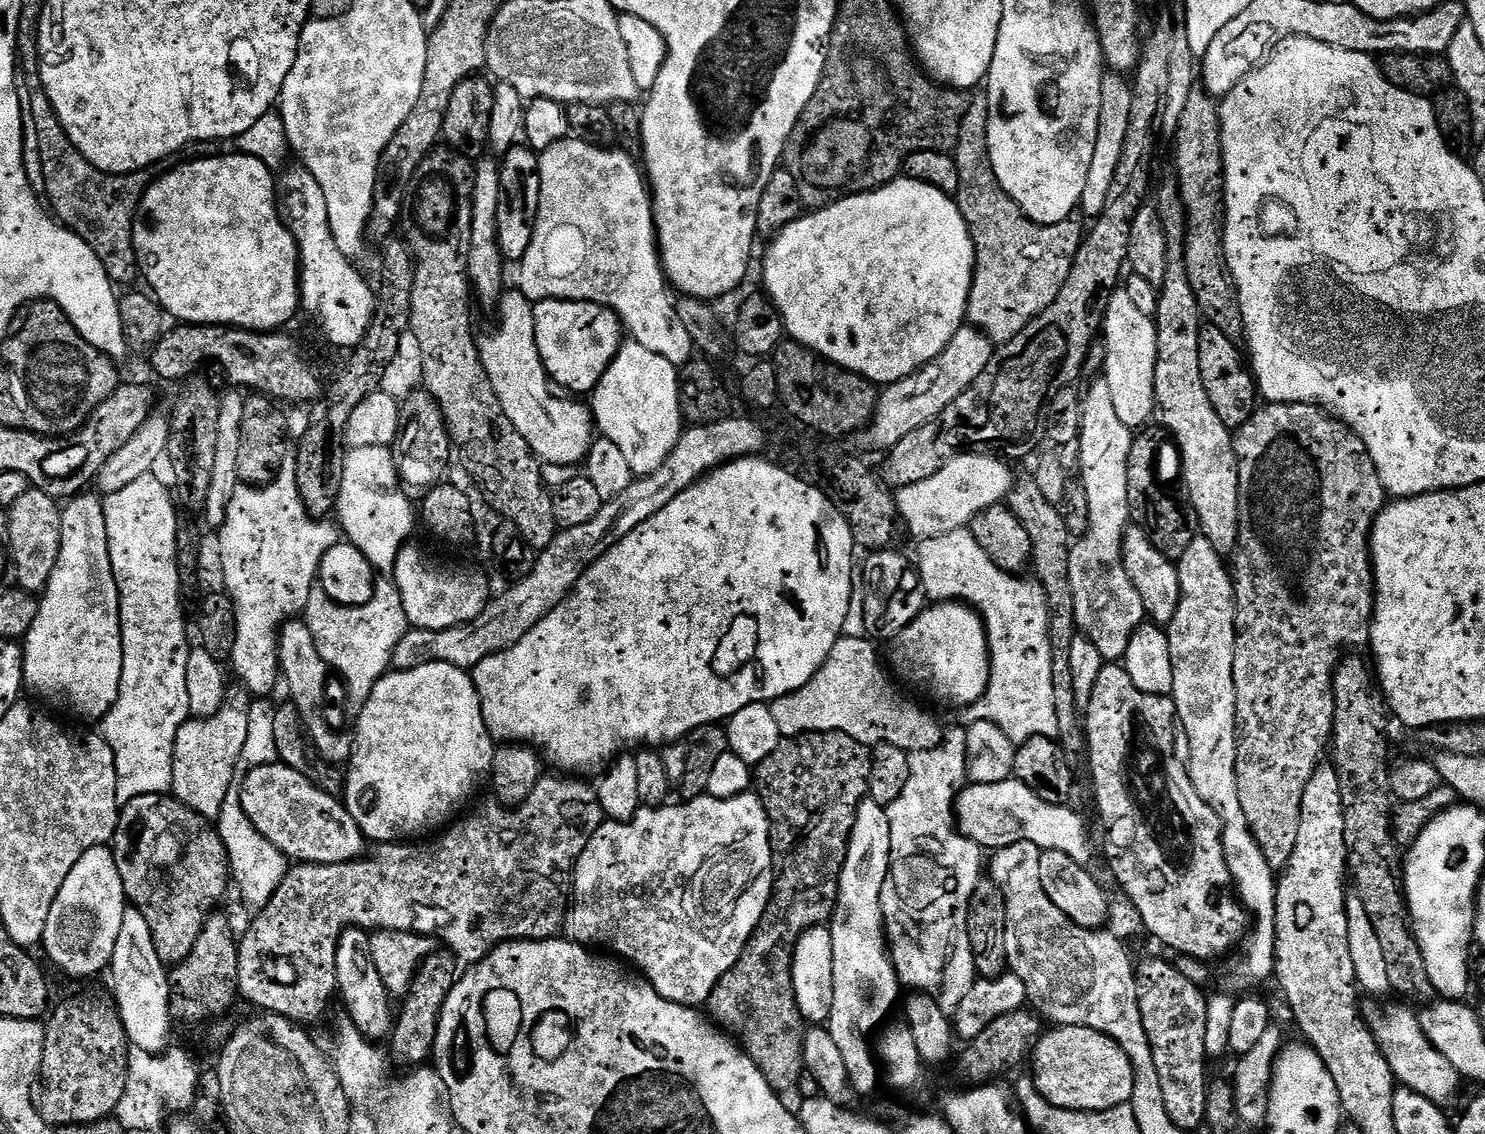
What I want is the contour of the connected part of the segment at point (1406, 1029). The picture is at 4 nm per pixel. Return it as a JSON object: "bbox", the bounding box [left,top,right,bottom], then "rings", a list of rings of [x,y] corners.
{"bbox":[1370,1008,1462,1106],"rings":[[[1392,1008],[1388,1016],[1383,1016],[1380,1012],[1374,1013],[1372,1020],[1370,1016],[1370,1027],[1386,1062],[1390,1062],[1390,1070],[1396,1075],[1397,1081],[1403,1087],[1422,1094],[1422,1098],[1430,1098],[1435,1104],[1441,1106],[1447,1105],[1447,1100],[1459,1090],[1460,1084],[1462,1085],[1462,1077],[1456,1071],[1456,1067],[1428,1041],[1426,1034],[1420,1028],[1419,1015],[1408,1008]]]}

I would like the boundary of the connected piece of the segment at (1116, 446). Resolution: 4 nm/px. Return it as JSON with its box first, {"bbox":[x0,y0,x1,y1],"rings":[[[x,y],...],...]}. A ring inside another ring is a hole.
{"bbox":[1070,379,1146,662],"rings":[[[1097,379],[1097,384],[1083,397],[1084,421],[1080,427],[1080,468],[1084,471],[1082,483],[1086,490],[1086,502],[1090,502],[1089,532],[1073,543],[1070,554],[1070,587],[1074,589],[1074,614],[1076,627],[1098,646],[1098,654],[1106,662],[1123,661],[1130,640],[1145,623],[1146,613],[1142,606],[1142,598],[1138,590],[1134,590],[1134,582],[1124,569],[1124,533],[1130,527],[1128,510],[1128,459],[1134,439],[1133,429],[1125,426],[1114,411],[1114,401],[1110,398],[1110,386],[1104,379]]]}

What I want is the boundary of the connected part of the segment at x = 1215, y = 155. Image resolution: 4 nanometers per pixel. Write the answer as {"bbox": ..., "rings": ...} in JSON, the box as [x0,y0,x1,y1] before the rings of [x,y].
{"bbox":[1174,86,1244,340],"rings":[[[1196,86],[1183,109],[1174,137],[1176,143],[1176,176],[1182,206],[1186,210],[1186,243],[1184,265],[1198,298],[1200,315],[1231,340],[1244,336],[1244,318],[1240,295],[1228,269],[1224,253],[1224,125],[1217,97]]]}

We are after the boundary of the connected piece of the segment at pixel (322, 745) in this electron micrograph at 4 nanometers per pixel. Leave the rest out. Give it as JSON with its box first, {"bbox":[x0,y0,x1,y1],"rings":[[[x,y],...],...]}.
{"bbox":[279,619,354,765],"rings":[[[291,619],[279,629],[279,671],[282,673],[283,683],[288,683],[288,692],[292,695],[289,696],[290,703],[300,715],[300,723],[306,729],[311,747],[316,747],[317,754],[326,763],[347,765],[352,758],[354,740],[351,735],[343,736],[328,725],[328,716],[324,713],[324,691],[328,688],[330,669],[322,654],[318,654],[314,634],[303,619]]]}

